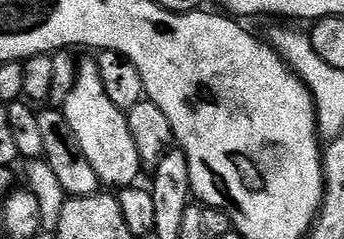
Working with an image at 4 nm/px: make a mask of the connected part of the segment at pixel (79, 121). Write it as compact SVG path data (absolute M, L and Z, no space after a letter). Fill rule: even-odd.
M94 58L78 64L76 83L61 110L77 141L81 141L81 153L85 153L89 165L93 165L104 188L122 189L140 182L139 171L144 170L144 165L137 153L133 133L129 133L127 112L109 101L109 93L105 93L105 84L101 81L101 69Z

